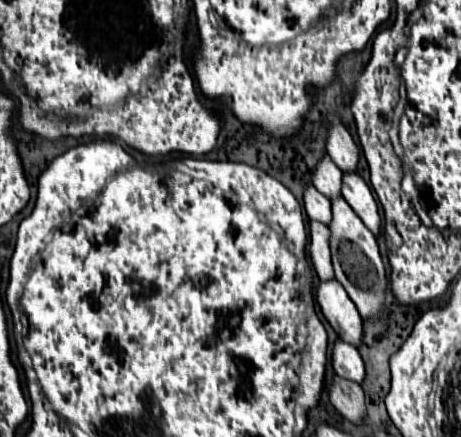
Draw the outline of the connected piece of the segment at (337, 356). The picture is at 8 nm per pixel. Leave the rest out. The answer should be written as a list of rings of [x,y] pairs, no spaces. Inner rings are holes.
[[[337,340],[333,344],[331,362],[333,362],[333,370],[341,378],[347,378],[353,382],[361,382],[365,378],[365,366],[363,366],[363,360],[361,360],[357,348],[343,340]]]

